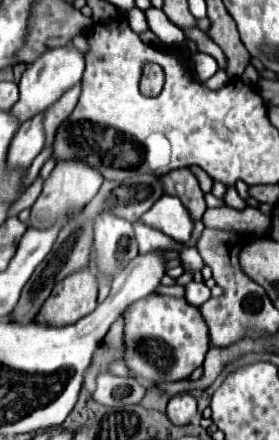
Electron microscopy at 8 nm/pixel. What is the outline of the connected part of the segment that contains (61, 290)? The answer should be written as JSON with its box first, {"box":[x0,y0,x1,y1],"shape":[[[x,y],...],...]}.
{"box":[36,269,98,325],"shape":[[[90,269],[70,273],[54,285],[50,297],[42,305],[36,321],[46,325],[70,325],[96,309],[98,279]]]}

